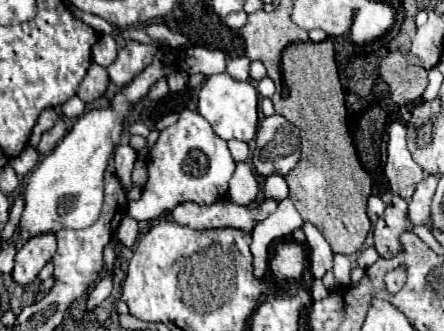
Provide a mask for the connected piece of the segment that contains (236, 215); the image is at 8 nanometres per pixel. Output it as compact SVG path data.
M228 199L216 201L208 207L194 205L194 203L180 203L178 209L174 209L172 219L190 229L236 227L242 231L252 231L260 221L264 221L268 215L276 211L276 205L278 203L274 199L266 199L258 203L258 207L254 209L234 205Z

